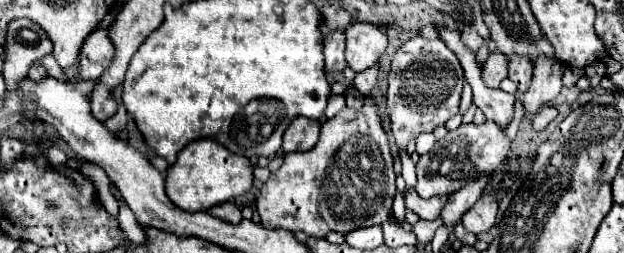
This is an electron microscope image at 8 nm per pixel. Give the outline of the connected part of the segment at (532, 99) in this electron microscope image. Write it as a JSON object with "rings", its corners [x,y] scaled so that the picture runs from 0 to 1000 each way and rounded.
{"rings":[[[889,225],[864,233],[864,249],[854,257],[854,320],[838,375],[838,462],[845,478],[851,478],[873,407],[883,407],[896,375],[902,344],[902,273],[905,265]]]}

